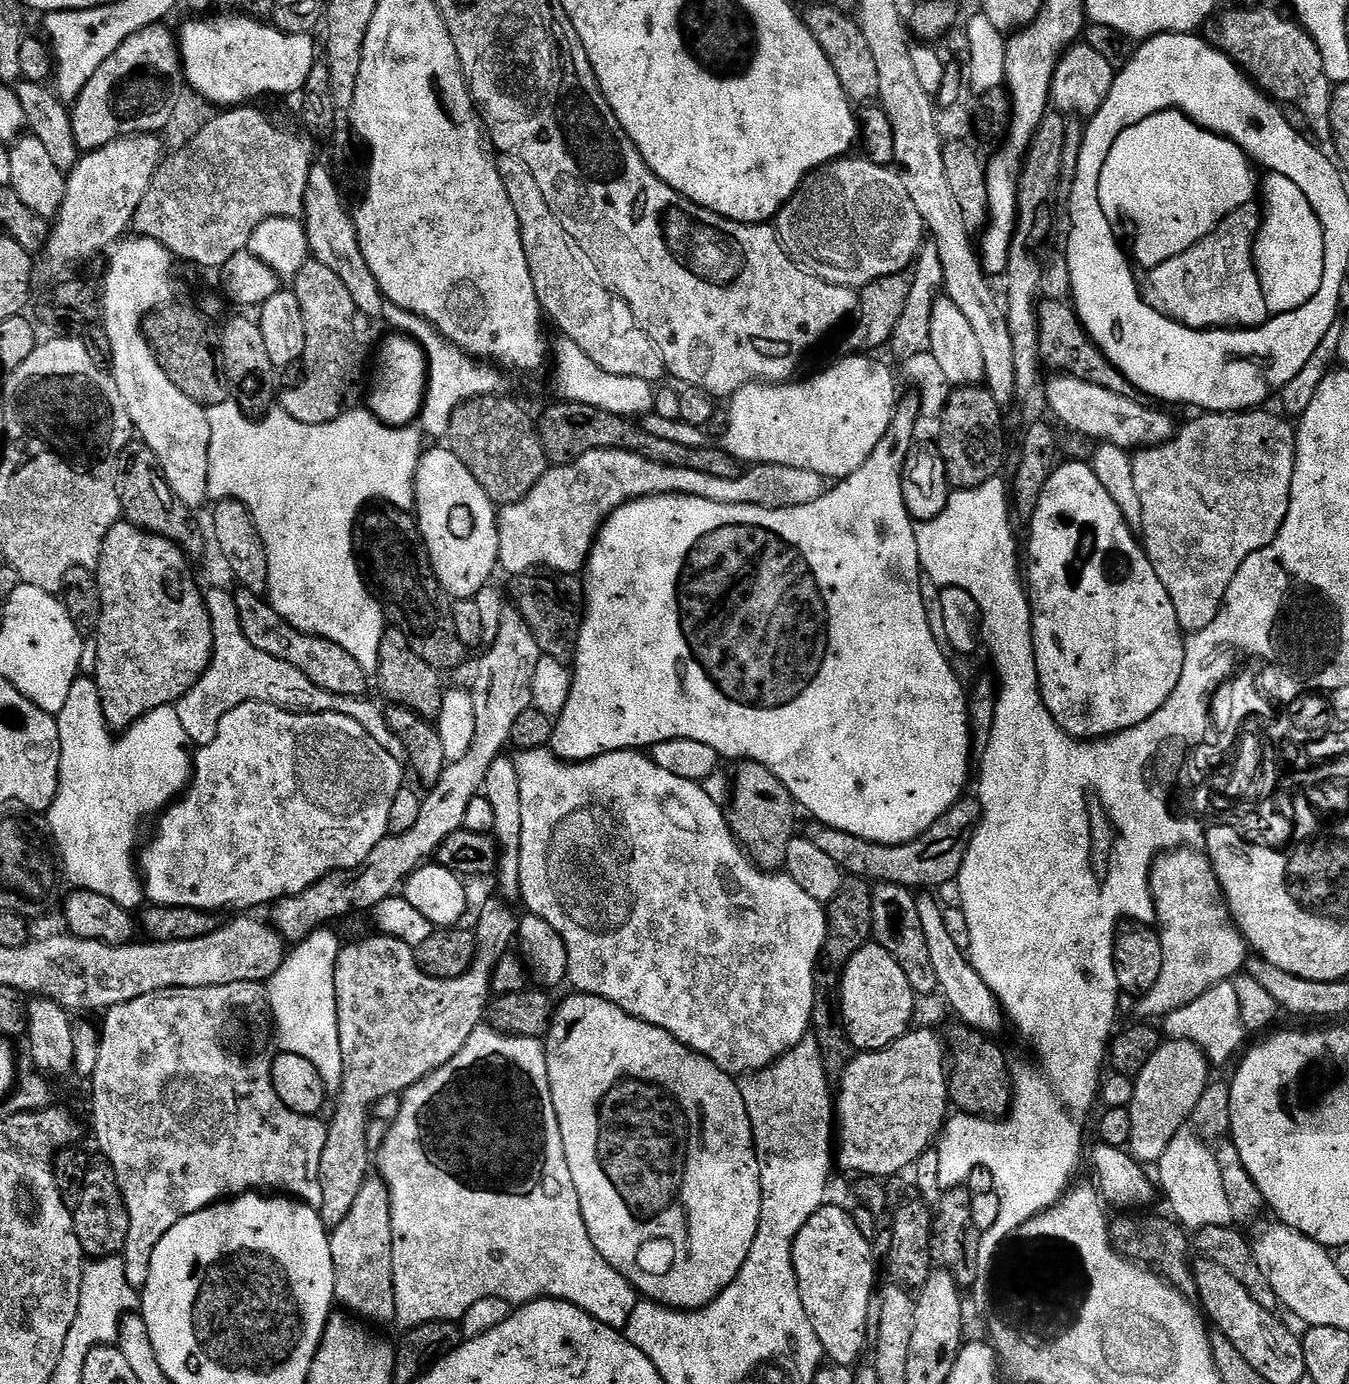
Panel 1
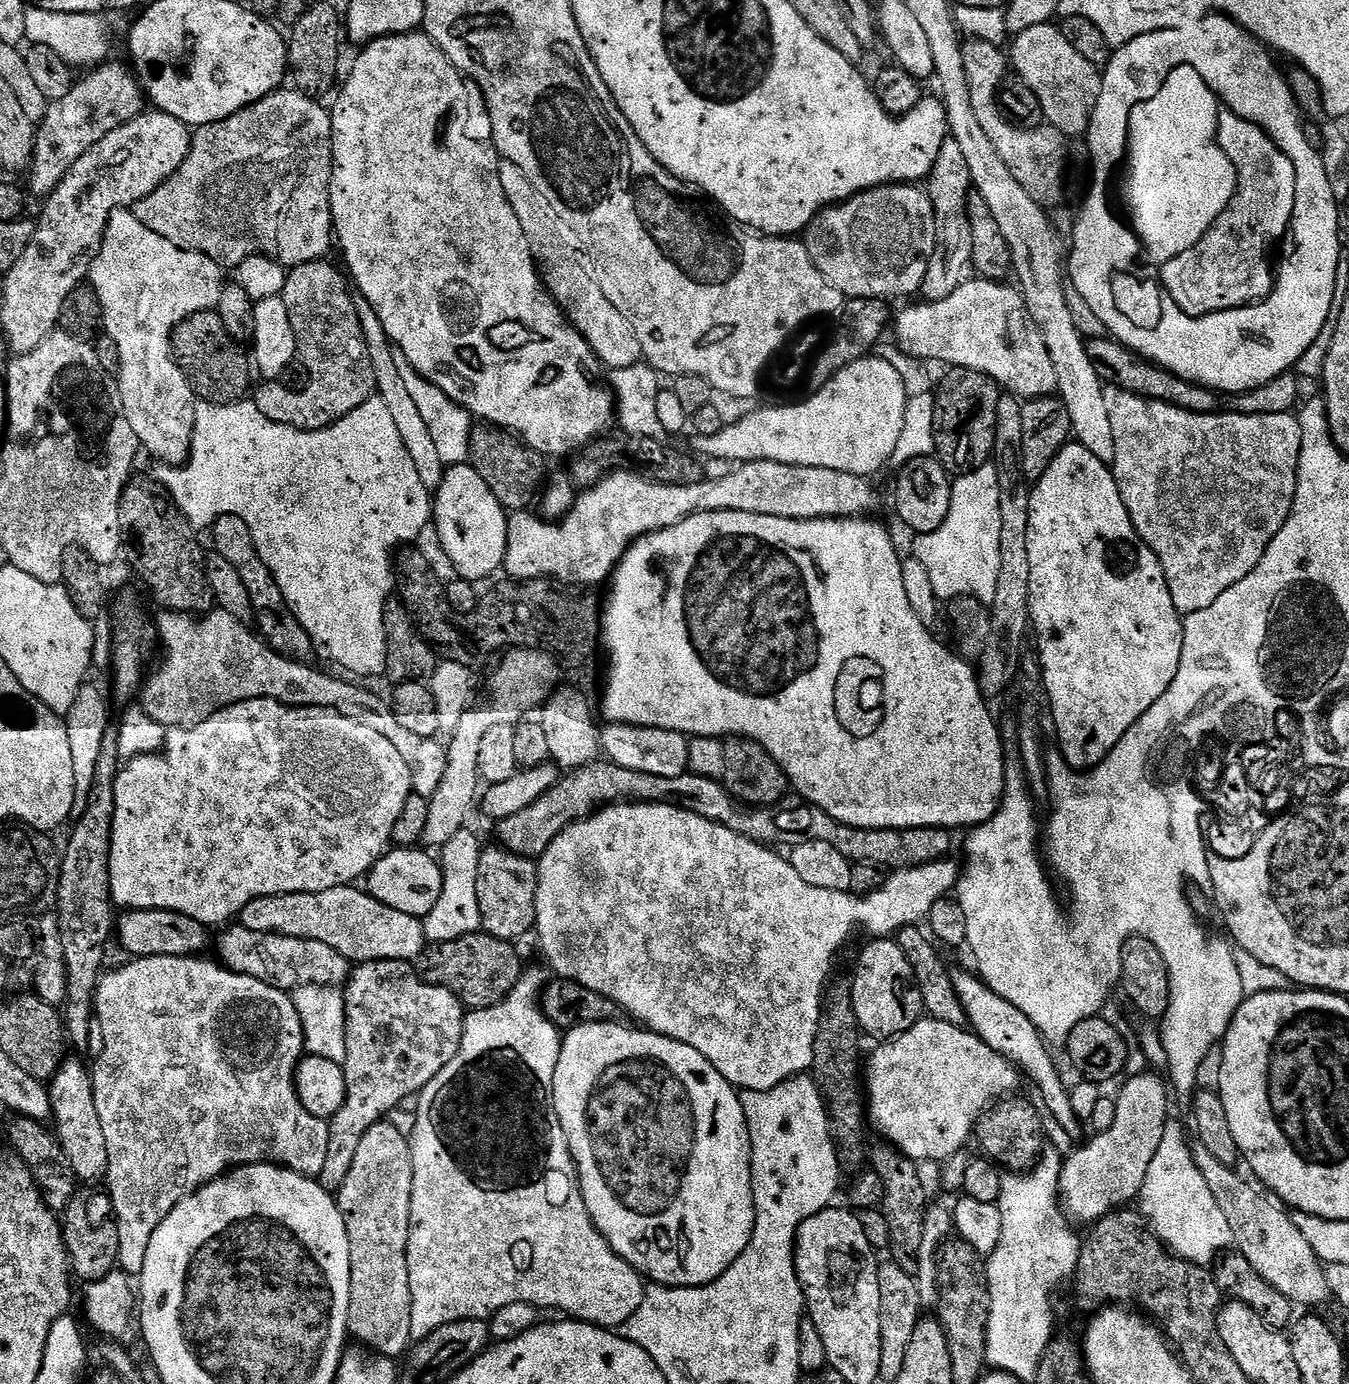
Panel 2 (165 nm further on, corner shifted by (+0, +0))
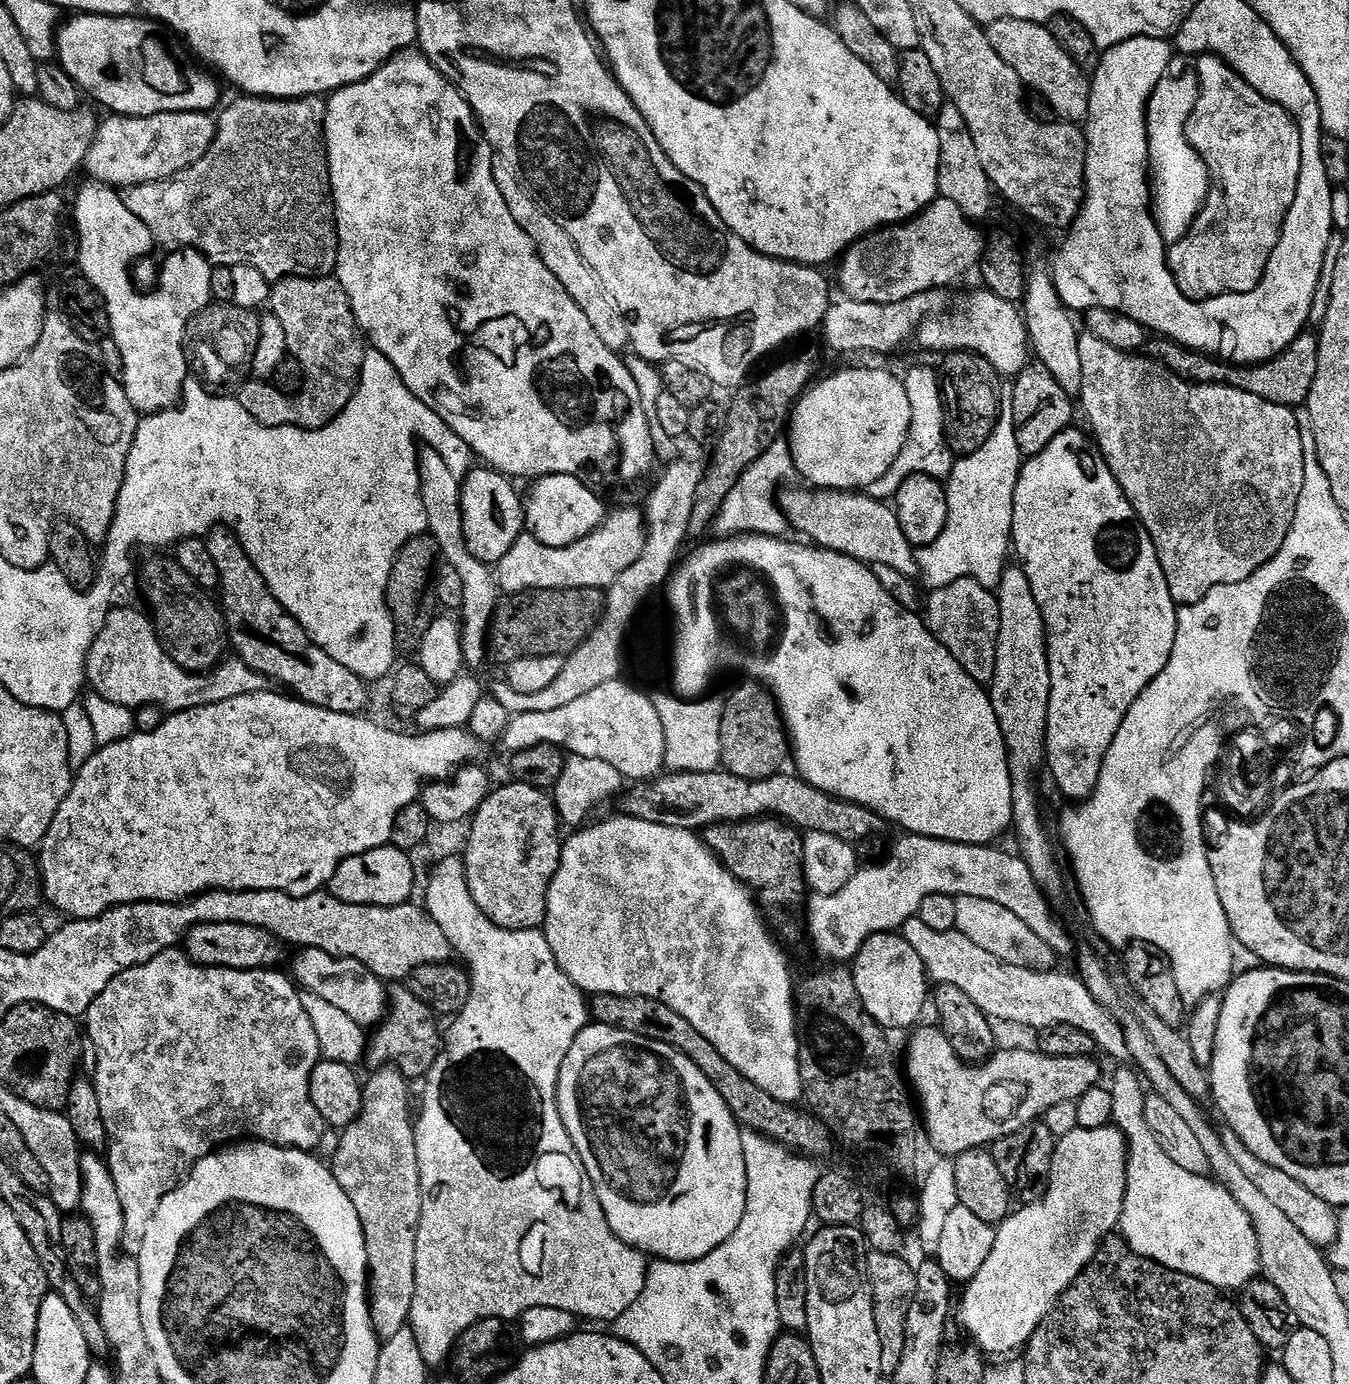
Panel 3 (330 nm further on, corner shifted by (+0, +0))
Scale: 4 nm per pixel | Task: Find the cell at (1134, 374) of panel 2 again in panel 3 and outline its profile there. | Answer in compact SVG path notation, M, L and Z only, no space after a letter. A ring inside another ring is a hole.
M1306 330L1273 360L1251 366L1229 364L1226 360L1217 360L1214 356L1196 352L1192 348L1187 348L1167 338L1149 339L1146 345L1146 355L1148 359L1157 360L1166 370L1170 370L1178 378L1191 384L1230 386L1234 390L1246 390L1246 394L1258 394L1258 398L1266 402L1274 402L1283 408L1296 410L1307 405L1308 395L1314 386L1314 374L1318 374L1319 345L1319 339L1311 331Z

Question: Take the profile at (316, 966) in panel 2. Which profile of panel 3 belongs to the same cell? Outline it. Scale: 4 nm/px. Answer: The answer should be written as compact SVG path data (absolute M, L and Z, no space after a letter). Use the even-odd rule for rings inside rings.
M300 948L297 953L292 968L296 971L295 983L303 991L318 994L318 998L326 998L326 1002L331 1002L336 1009L354 1018L354 1022L358 1022L365 1030L379 1025L380 1021L388 1015L389 989L385 981L375 976L366 966L362 966L362 962L326 954L326 950L317 948Z

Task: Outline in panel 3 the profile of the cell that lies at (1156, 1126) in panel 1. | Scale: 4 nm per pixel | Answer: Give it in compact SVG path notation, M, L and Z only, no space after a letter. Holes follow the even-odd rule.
M1107 1126L1102 1129L1082 1129L1076 1128L1072 1133L1057 1139L1054 1158L1052 1159L1052 1169L1050 1170L1050 1182L1044 1195L1044 1199L1036 1204L1025 1204L1017 1207L1005 1220L996 1228L996 1237L994 1238L994 1250L986 1257L986 1262L982 1262L982 1270L974 1274L972 1280L967 1281L964 1292L964 1301L959 1301L958 1316L960 1312L960 1324L968 1331L967 1339L975 1344L985 1357L1004 1356L1007 1352L1019 1353L1028 1343L1028 1339L1034 1334L1034 1330L1044 1321L1046 1314L1055 1306L1057 1300L1064 1291L1071 1286L1082 1274L1082 1270L1094 1258L1094 1254L1100 1249L1101 1244L1107 1236L1113 1235L1117 1231L1122 1206L1126 1198L1126 1182L1128 1181L1128 1145L1120 1129L1115 1126Z

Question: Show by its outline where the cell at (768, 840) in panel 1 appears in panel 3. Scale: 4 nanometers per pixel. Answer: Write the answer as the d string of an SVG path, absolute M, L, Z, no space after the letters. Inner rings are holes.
M744 682L732 697L724 700L720 741L723 771L738 778L765 780L779 776L785 771L784 763L790 760L790 741L780 708L771 692L759 682Z

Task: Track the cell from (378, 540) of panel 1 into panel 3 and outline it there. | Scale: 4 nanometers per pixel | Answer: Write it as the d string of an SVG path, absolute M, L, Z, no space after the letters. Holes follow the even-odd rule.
M555 588L554 590L534 590L533 592L517 592L501 599L496 605L494 617L494 643L490 648L490 656L501 666L518 662L518 658L531 656L563 656L565 658L577 652L590 638L590 634L600 625L604 617L606 596L599 588Z

